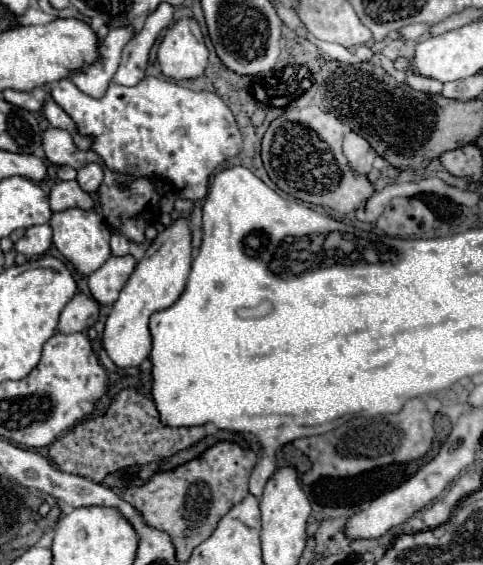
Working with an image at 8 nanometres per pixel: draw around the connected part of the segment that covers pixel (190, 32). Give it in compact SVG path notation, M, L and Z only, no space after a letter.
M182 18L168 28L158 46L158 64L162 74L172 80L192 80L204 74L208 50L197 20Z

